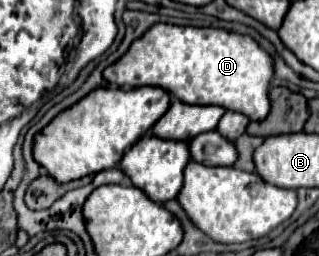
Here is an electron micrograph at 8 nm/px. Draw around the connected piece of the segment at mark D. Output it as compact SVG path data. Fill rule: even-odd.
M155 23L129 45L121 59L103 71L103 77L117 87L161 87L183 103L219 105L227 111L243 113L251 121L263 121L269 113L273 61L247 35L225 29Z

